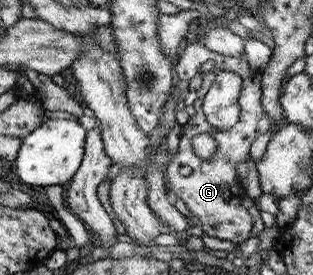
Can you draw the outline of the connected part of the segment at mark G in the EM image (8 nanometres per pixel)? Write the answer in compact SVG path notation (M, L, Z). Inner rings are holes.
M213 51L209 58L215 61L216 69L203 73L202 85L191 98L196 114L189 117L183 125L179 149L172 158L164 177L172 197L183 199L189 211L199 220L200 228L204 234L215 236L215 238L223 238L223 240L231 240L233 243L239 242L240 244L250 238L249 234L251 234L254 221L245 206L230 206L229 200L233 200L238 196L241 198L241 195L245 193L242 190L239 194L233 196L233 192L231 192L231 188L239 190L239 187L241 187L235 169L239 163L243 163L251 155L251 144L255 142L255 138L259 138L261 134L265 134L269 130L270 118L262 107L261 69L249 66L244 54L241 56L223 56ZM225 70L238 74L242 80L241 94L238 100L240 117L235 126L232 126L229 130L220 131L204 123L202 101L205 93L213 84L216 73ZM201 133L209 133L218 144L217 153L207 161L199 159L199 156L193 153L191 146L192 138Z

